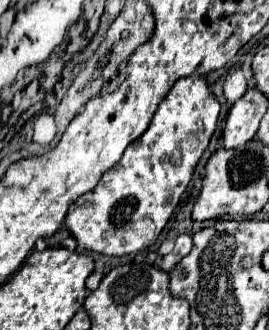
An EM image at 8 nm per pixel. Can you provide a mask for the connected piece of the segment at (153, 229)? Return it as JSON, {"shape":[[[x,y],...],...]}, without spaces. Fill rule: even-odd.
{"shape":[[[189,75],[179,79],[161,101],[149,129],[125,149],[117,167],[109,169],[95,189],[83,193],[69,207],[65,227],[77,241],[77,247],[121,257],[153,245],[191,181],[199,157],[209,145],[219,107],[205,77]]]}

